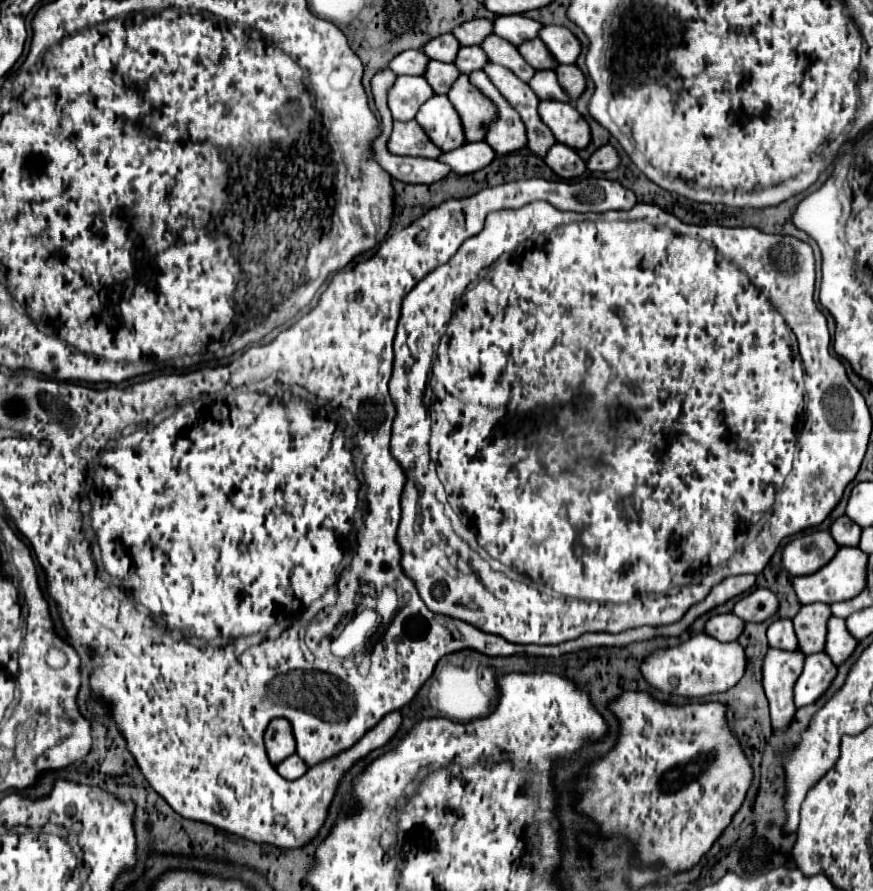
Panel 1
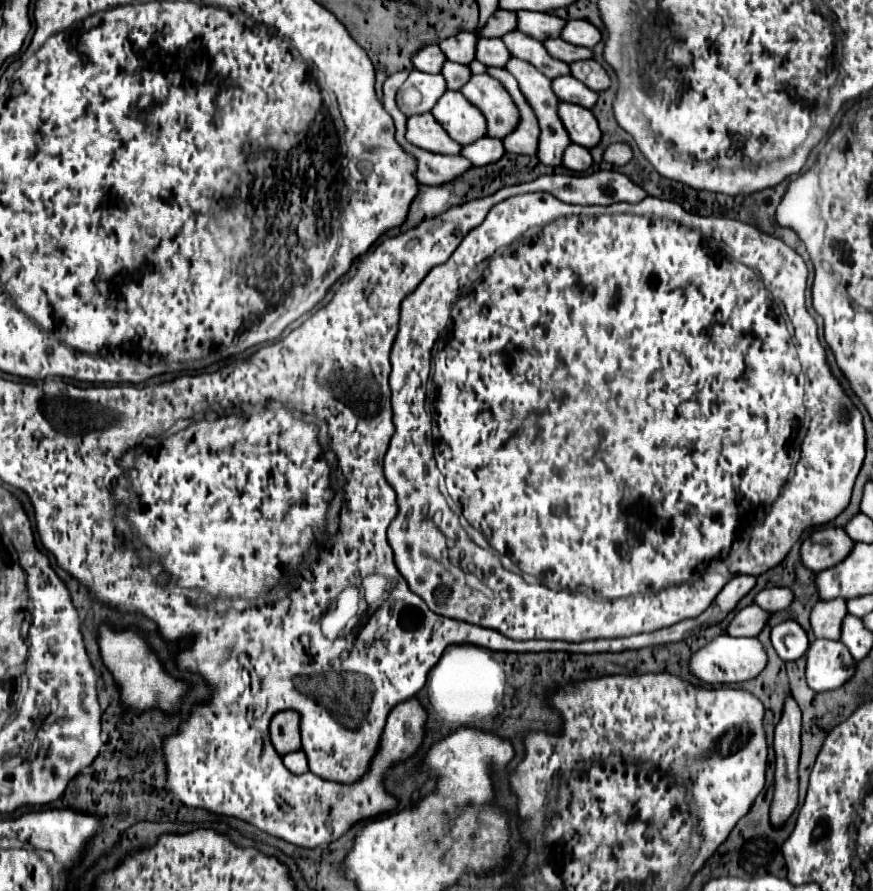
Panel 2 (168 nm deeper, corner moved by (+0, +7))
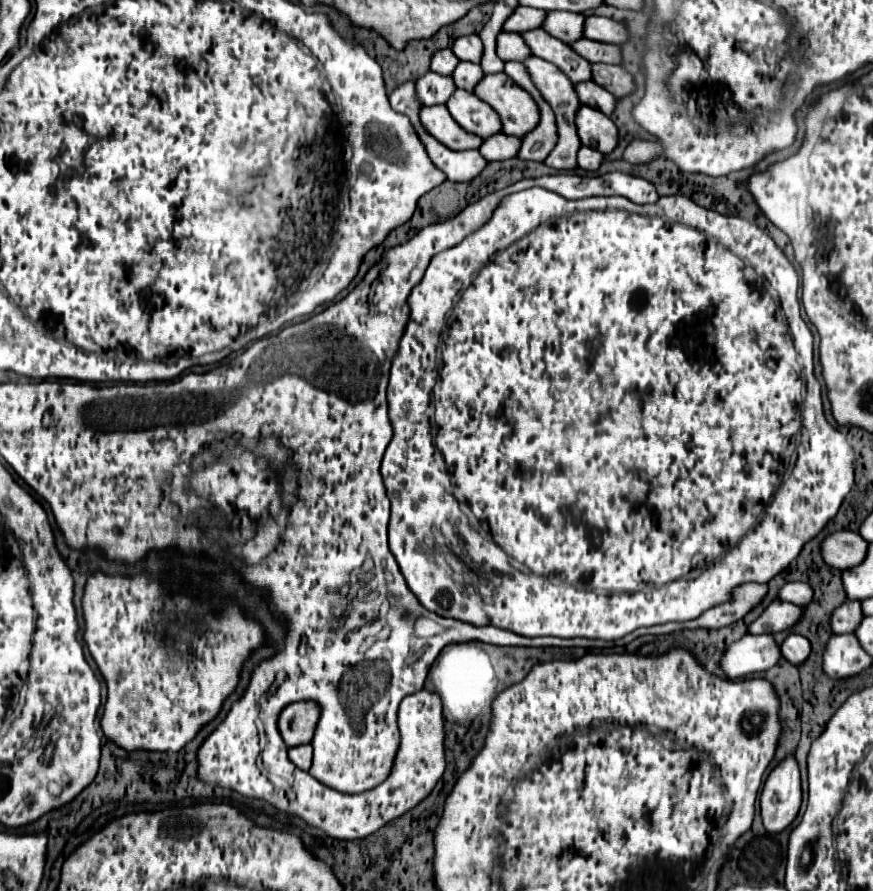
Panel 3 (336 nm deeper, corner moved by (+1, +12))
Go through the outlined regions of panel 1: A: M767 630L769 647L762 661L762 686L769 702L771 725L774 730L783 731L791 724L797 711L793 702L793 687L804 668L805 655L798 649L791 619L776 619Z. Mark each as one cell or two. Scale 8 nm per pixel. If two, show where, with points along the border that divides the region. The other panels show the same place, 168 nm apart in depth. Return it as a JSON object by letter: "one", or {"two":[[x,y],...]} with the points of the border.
{"A":{"two":[[769,646],[772,645],[782,649],[797,649]]}}

